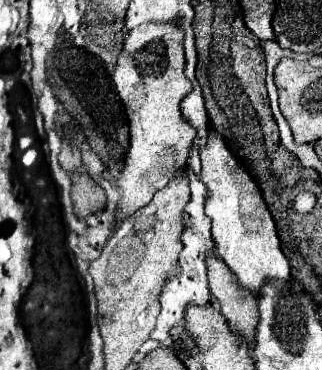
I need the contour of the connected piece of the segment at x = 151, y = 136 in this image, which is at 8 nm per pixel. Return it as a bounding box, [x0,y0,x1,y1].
[114,22,196,222]

